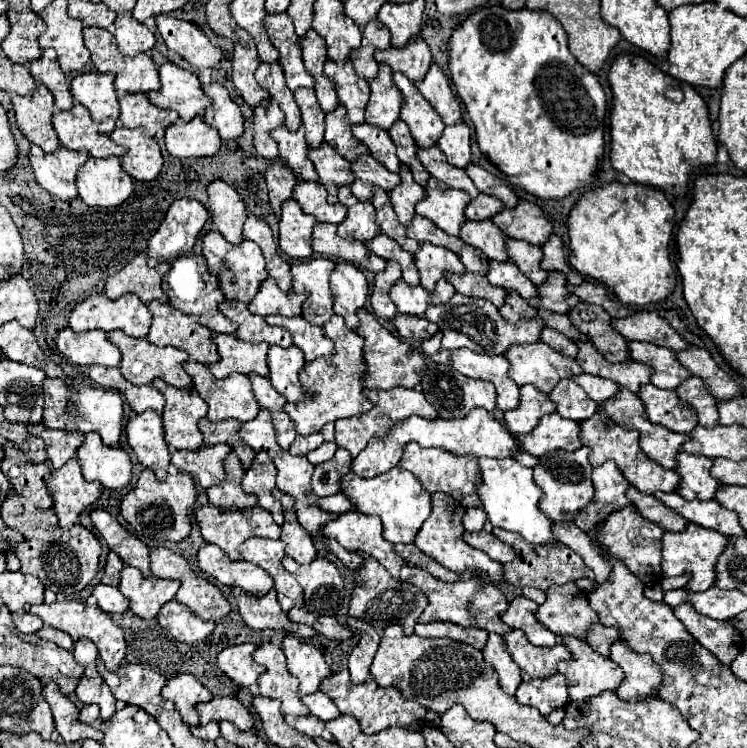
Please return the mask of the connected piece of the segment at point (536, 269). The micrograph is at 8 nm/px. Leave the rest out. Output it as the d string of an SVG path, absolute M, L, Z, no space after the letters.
M508 238L508 240L506 240L506 246L508 246L510 260L516 262L516 266L518 266L536 286L540 286L540 284L548 278L548 272L540 268L540 260L542 260L542 248L540 248L540 246L528 244L528 242L524 242L524 240L514 240L514 238Z

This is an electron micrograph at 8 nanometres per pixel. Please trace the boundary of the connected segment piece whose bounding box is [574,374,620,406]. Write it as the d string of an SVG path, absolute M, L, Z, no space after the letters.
M580 374L574 376L574 382L580 384L584 388L584 392L598 404L602 406L606 400L610 400L612 396L616 396L616 392L620 390L620 386L612 380L600 378L600 376L592 376L592 374Z

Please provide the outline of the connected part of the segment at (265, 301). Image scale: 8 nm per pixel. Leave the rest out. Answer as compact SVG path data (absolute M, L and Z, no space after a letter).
M268 278L256 298L248 304L252 314L268 316L268 314L280 314L280 316L302 316L302 304L304 294L294 292L282 292L276 286L274 278Z

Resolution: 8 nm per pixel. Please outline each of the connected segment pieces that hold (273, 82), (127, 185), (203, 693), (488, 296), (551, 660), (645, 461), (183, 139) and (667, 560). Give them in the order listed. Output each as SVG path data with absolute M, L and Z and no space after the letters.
M260 62L258 70L256 70L256 82L264 90L268 90L272 94L272 98L280 104L280 108L286 116L286 128L290 132L296 132L302 124L302 116L300 116L300 108L294 100L292 90L286 86L284 70L280 68L280 62L272 62L272 64Z
M90 158L76 178L78 198L88 206L112 208L134 194L134 180L124 172L120 158Z
M178 674L176 678L168 680L162 690L164 700L172 700L184 720L184 724L198 726L196 704L212 700L212 694L192 676L192 674Z
M464 272L464 274L448 274L444 278L448 282L452 282L452 286L456 288L456 292L460 292L464 296L474 296L474 298L490 300L496 308L500 304L504 304L504 296L508 294L504 288L496 288L496 286L488 284L488 278L480 276L480 274Z
M512 630L504 634L506 650L512 654L514 662L522 670L524 682L530 682L534 678L546 678L554 676L558 670L558 662L572 660L572 654L568 654L568 648L564 644L556 644L554 648L534 646L528 642L522 630Z
M596 412L592 418L584 420L580 424L580 440L584 446L588 446L590 452L590 464L592 466L600 466L606 460L614 460L618 464L618 468L622 470L622 474L628 478L628 482L638 488L644 494L654 494L654 492L676 492L678 484L680 484L680 476L674 470L666 470L660 468L654 460L650 460L642 450L640 450L640 440L638 440L638 432L636 430L626 430L620 428L616 422L608 420L608 416L604 416L604 412Z
M202 118L174 122L166 130L166 150L176 158L206 158L220 150L220 134Z
M692 522L688 524L688 528L684 532L666 532L662 538L664 576L688 574L690 580L688 580L686 588L690 592L704 592L704 590L712 588L716 582L716 560L718 560L720 552L724 552L726 546L728 546L728 538L724 538L720 532L702 528L702 526L692 524Z

